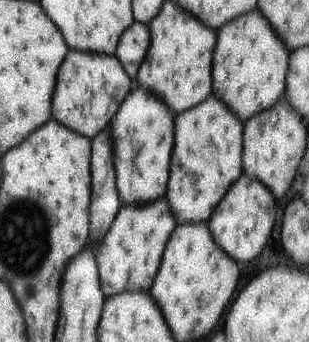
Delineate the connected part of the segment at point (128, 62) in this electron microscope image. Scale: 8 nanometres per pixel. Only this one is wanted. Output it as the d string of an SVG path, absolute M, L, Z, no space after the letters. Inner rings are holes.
M134 21L120 37L116 49L116 58L126 70L126 74L136 82L137 72L150 48L149 25Z

